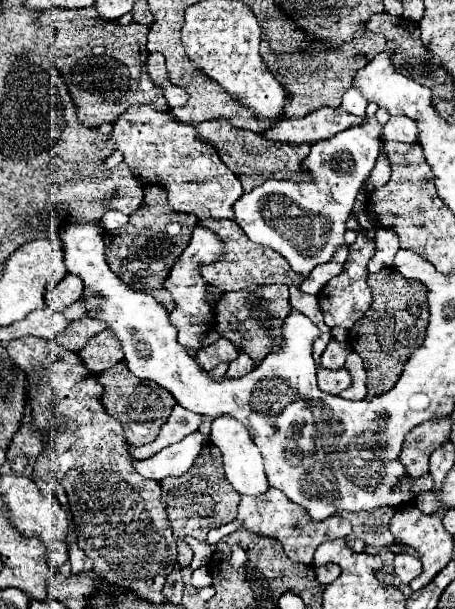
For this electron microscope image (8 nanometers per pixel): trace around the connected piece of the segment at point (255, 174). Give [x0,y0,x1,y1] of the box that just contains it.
[194,119,310,191]

